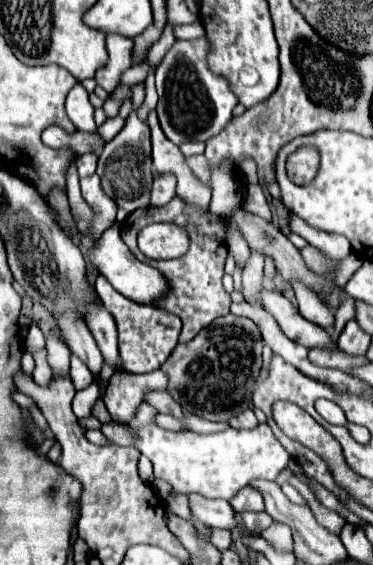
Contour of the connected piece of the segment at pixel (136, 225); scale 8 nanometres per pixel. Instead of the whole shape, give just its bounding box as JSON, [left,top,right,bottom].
[120,198,230,344]

